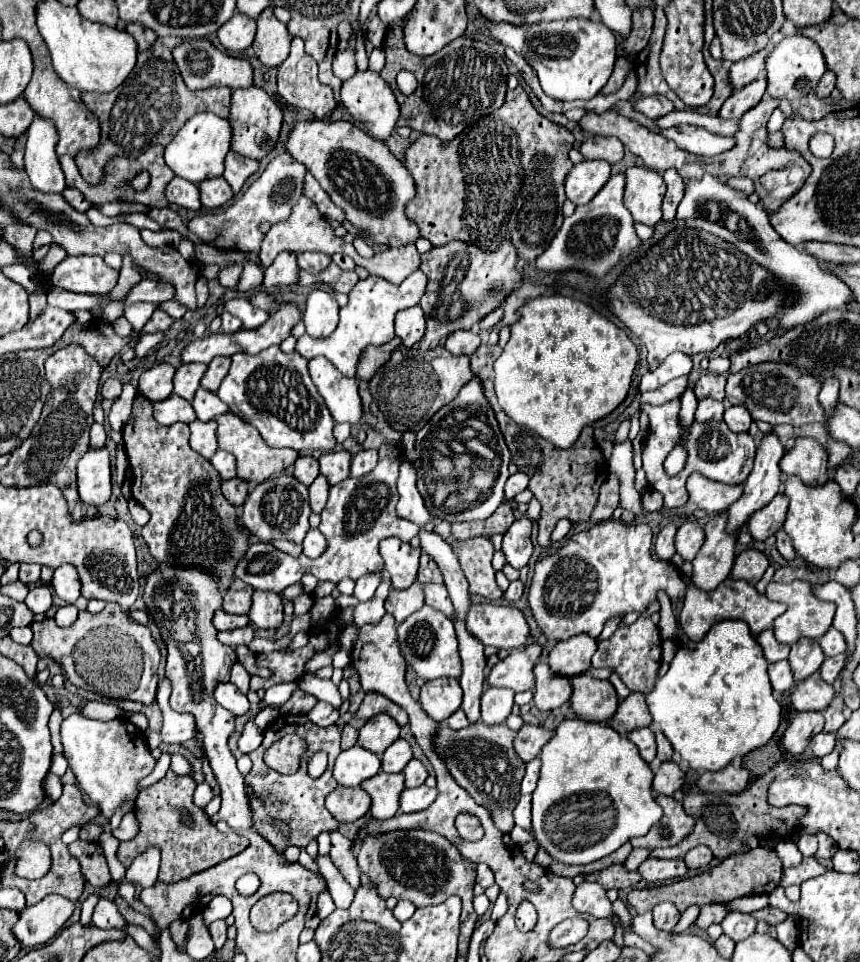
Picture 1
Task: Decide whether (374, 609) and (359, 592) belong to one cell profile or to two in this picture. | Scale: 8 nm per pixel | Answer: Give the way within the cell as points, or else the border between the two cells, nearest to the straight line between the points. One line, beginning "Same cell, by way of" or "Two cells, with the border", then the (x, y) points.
Two cells, with the border (361, 602), (369, 601), (374, 596), (374, 593), (376, 592), (378, 585), (380, 585), (380, 583), (384, 580), (385, 575)

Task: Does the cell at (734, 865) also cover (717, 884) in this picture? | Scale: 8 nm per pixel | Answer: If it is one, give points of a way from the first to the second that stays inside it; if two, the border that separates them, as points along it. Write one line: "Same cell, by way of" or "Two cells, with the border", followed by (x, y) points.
Same cell, by way of (721, 871)

